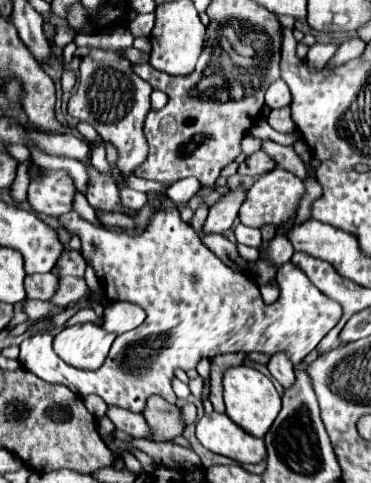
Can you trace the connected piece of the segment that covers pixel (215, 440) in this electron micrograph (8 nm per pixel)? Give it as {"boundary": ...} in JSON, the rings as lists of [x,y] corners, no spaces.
{"boundary":[[[204,414],[196,422],[196,438],[206,450],[240,464],[258,464],[266,456],[264,440],[246,434],[226,414]]]}

